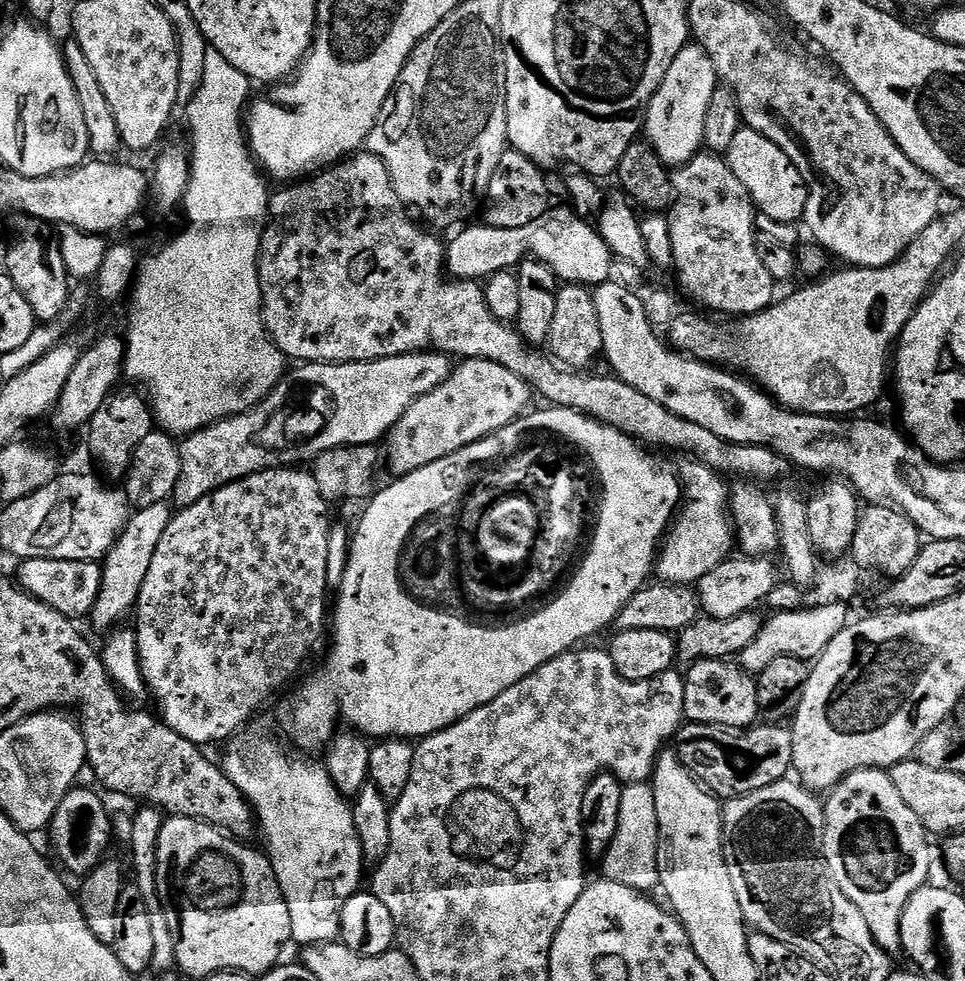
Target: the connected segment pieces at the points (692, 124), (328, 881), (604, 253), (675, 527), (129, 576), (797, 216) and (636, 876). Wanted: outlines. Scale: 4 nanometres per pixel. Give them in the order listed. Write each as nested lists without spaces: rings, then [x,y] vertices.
[[[685,44],[666,74],[659,90],[648,105],[646,140],[669,166],[688,164],[701,151],[706,130],[706,116],[718,87],[716,67],[703,46]]]
[[[260,740],[235,744],[231,745],[233,748],[229,750],[228,757],[222,760],[222,767],[234,786],[242,790],[245,800],[251,804],[262,836],[264,832],[264,840],[268,843],[266,855],[272,862],[278,886],[295,920],[292,940],[300,943],[300,946],[335,941],[340,934],[342,906],[346,906],[353,894],[361,891],[360,879],[366,870],[358,830],[355,829],[353,805],[337,790],[323,763],[315,764],[312,758],[305,758],[303,755],[287,756],[278,745],[263,744]]]
[[[571,206],[549,207],[542,218],[530,222],[530,226],[495,228],[477,222],[473,228],[461,227],[461,232],[452,241],[447,241],[446,268],[457,280],[480,282],[493,276],[495,272],[507,272],[523,264],[525,260],[535,258],[551,266],[561,281],[599,286],[611,277],[608,275],[612,272],[614,257],[599,231],[588,224],[591,223]]]
[[[695,458],[684,463],[688,464],[682,465],[680,472],[684,475],[682,492],[686,503],[670,525],[656,557],[654,572],[661,581],[669,584],[696,586],[710,574],[710,570],[714,570],[714,566],[733,555],[738,536],[734,531],[734,512],[730,507],[729,485],[724,485],[725,477]]]
[[[168,502],[135,509],[131,519],[128,520],[127,527],[124,528],[124,533],[117,538],[115,546],[109,550],[102,561],[104,570],[102,590],[92,607],[91,623],[96,623],[100,628],[112,630],[120,624],[119,620],[133,615],[140,599],[142,582],[146,582],[150,561],[154,559],[154,550],[158,550],[158,542],[162,542],[162,534],[166,526],[170,526],[173,515],[173,505]]]
[[[741,126],[738,134],[734,134],[734,142],[728,147],[726,159],[738,182],[746,186],[750,198],[763,215],[765,212],[779,226],[792,226],[803,221],[808,187],[798,166],[794,166],[788,155],[777,144],[770,142],[770,138]]]
[[[651,783],[624,784],[622,806],[618,810],[618,830],[602,857],[602,863],[604,863],[603,879],[610,882],[622,882],[622,886],[630,886],[645,894],[659,889],[659,837],[658,806],[654,806],[654,790]]]

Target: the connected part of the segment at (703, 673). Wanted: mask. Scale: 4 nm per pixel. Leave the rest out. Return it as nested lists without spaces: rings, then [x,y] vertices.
[[[698,660],[684,676],[684,714],[694,724],[717,724],[723,728],[751,728],[761,719],[762,709],[758,702],[756,689],[757,677],[751,672],[744,671],[739,663],[727,660]]]

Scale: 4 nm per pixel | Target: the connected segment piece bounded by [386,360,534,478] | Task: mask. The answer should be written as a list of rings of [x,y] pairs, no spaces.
[[[464,360],[453,367],[450,378],[430,394],[422,394],[402,414],[386,437],[386,468],[401,478],[438,458],[446,458],[474,442],[484,440],[513,424],[529,411],[533,389],[514,370],[489,360]]]

